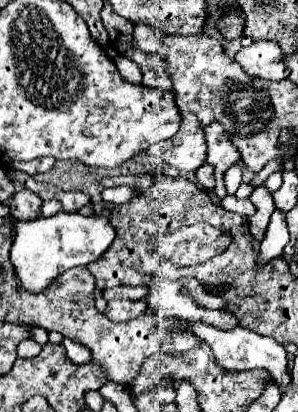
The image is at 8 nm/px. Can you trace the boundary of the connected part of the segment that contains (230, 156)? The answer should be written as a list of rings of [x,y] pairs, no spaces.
[[[211,122],[209,126],[205,126],[205,134],[207,134],[207,162],[215,166],[215,196],[217,198],[225,198],[227,190],[225,190],[225,182],[223,182],[223,174],[229,166],[239,162],[239,150],[229,142],[229,136],[225,134],[225,128],[219,122]]]

